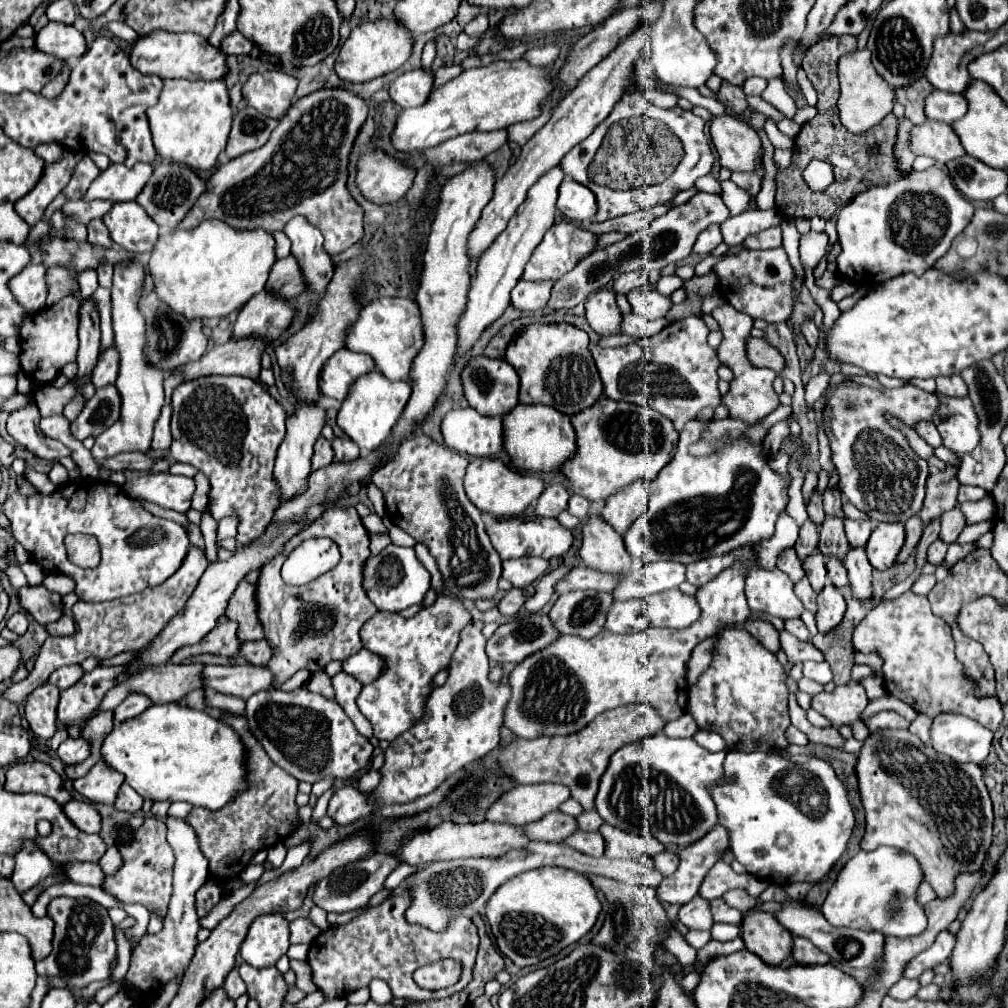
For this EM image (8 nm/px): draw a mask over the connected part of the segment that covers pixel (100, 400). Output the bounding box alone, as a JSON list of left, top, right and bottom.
[71,386,121,440]

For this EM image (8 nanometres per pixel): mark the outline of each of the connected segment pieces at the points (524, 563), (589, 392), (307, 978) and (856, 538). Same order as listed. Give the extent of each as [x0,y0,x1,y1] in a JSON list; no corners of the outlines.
[[501,558,549,586],[505,324,603,416],[289,960,313,994],[845,518,875,546]]

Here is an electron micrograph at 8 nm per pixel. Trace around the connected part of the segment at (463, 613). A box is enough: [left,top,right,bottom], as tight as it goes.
[357,592,471,742]

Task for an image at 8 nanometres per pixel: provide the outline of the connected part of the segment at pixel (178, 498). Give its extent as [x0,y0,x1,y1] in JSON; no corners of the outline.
[123,472,195,512]

